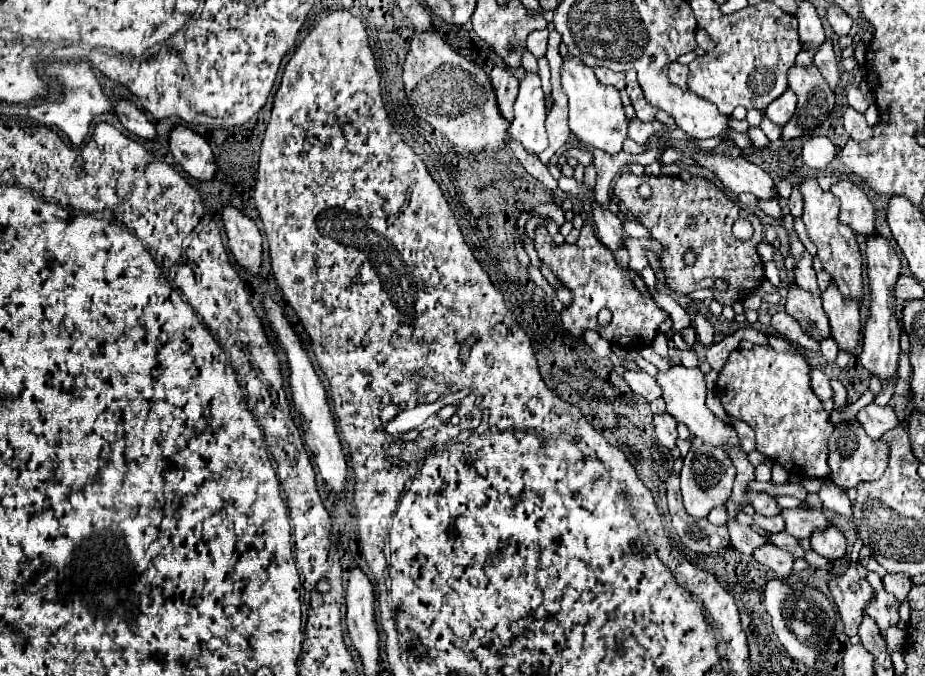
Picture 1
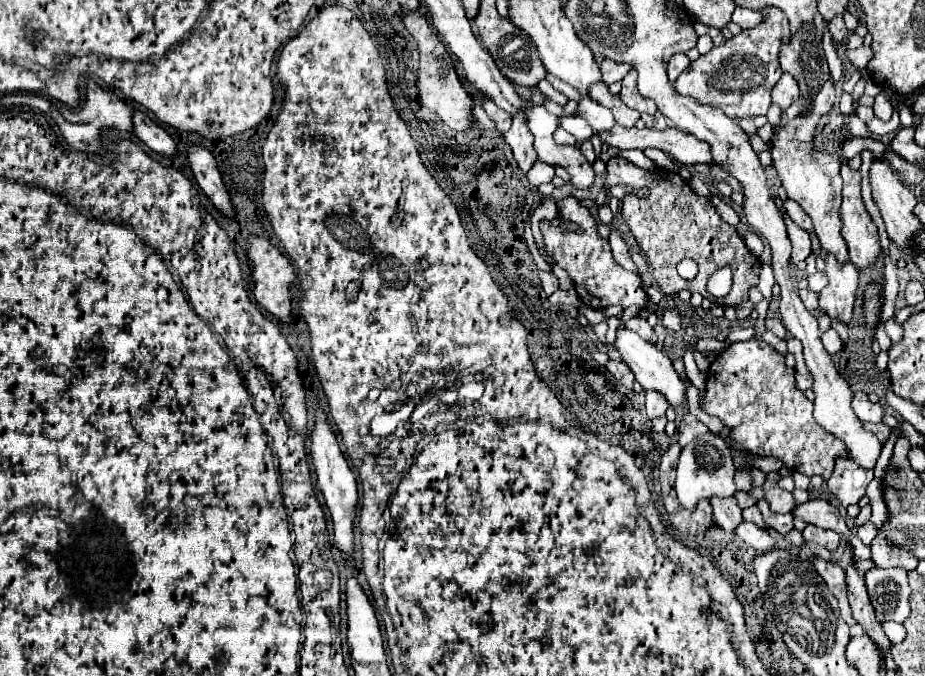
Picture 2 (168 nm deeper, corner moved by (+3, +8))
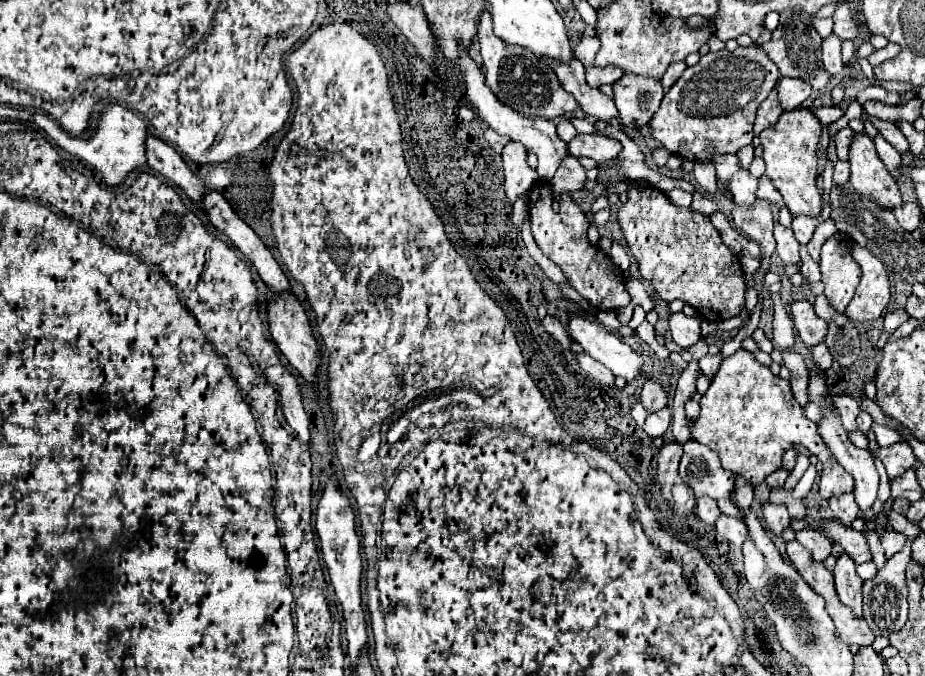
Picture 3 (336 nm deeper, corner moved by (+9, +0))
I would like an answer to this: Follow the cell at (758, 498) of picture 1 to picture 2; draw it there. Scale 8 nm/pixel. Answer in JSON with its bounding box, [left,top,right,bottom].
[764,481,798,513]

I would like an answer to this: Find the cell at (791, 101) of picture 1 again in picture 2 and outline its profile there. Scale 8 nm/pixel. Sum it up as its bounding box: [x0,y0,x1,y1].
[772,73,800,109]

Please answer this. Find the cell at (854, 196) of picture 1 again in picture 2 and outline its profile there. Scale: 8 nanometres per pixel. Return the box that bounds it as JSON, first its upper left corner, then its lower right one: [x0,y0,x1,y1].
[840,165,882,269]

